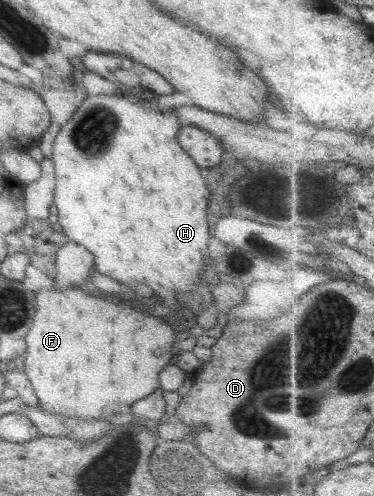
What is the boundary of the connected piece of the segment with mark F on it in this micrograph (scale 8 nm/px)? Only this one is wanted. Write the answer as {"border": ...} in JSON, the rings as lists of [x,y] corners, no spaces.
{"border":[[[56,288],[37,290],[35,304],[35,318],[25,336],[27,350],[23,373],[33,386],[37,407],[45,413],[81,421],[108,421],[116,413],[119,414],[121,405],[131,407],[135,401],[160,388],[159,372],[169,362],[174,361],[171,350],[177,330],[161,322],[159,317],[147,318],[141,312],[135,312],[133,308],[127,308],[123,304],[85,296],[77,288],[65,288],[63,292]]]}

